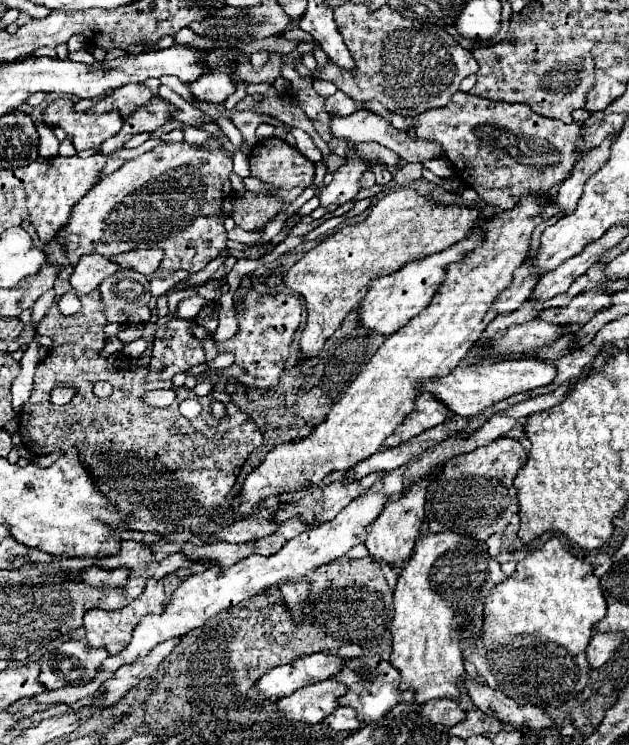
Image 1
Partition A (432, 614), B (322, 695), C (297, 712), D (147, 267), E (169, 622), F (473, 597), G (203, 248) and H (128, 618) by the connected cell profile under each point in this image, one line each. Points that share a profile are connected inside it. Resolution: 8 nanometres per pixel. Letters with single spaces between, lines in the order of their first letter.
A F
B C
D
E
G
H

